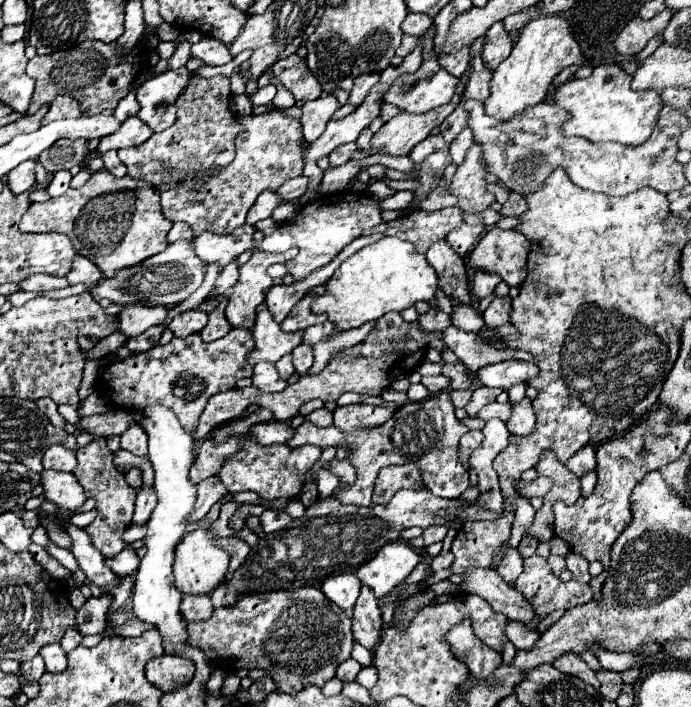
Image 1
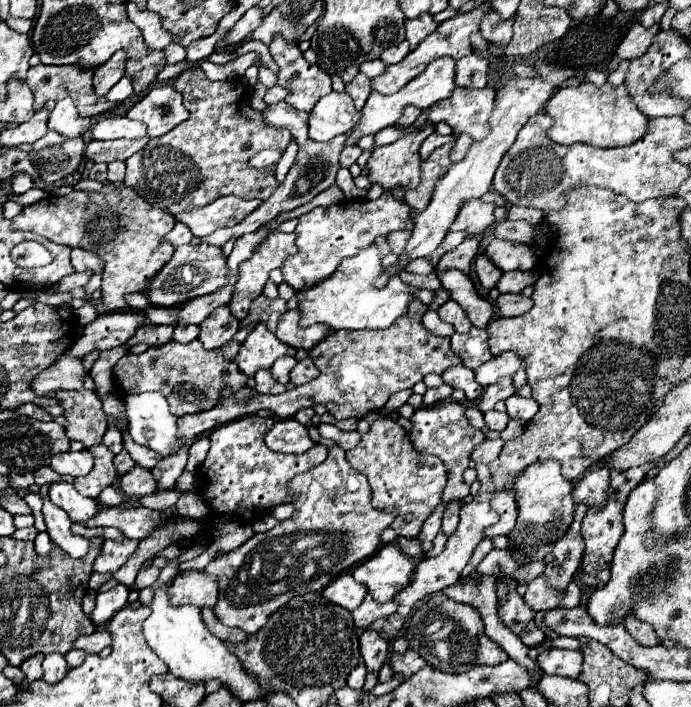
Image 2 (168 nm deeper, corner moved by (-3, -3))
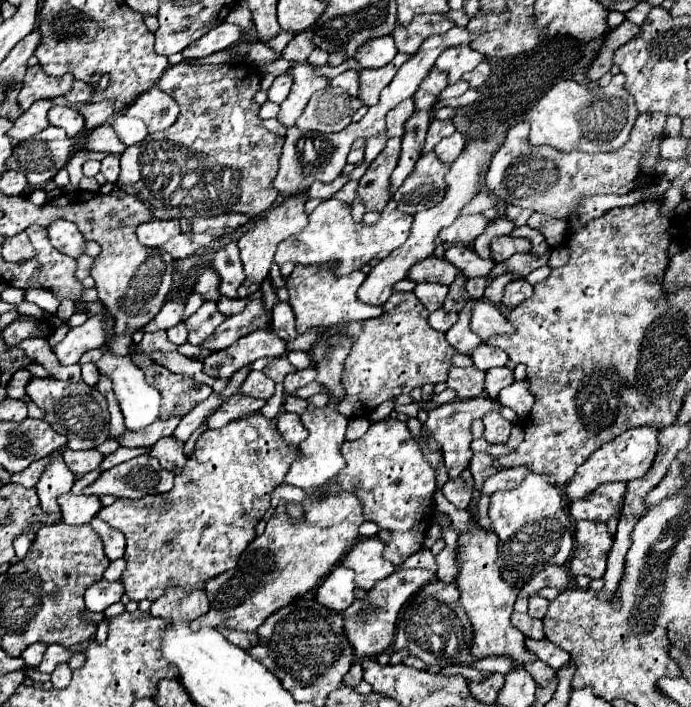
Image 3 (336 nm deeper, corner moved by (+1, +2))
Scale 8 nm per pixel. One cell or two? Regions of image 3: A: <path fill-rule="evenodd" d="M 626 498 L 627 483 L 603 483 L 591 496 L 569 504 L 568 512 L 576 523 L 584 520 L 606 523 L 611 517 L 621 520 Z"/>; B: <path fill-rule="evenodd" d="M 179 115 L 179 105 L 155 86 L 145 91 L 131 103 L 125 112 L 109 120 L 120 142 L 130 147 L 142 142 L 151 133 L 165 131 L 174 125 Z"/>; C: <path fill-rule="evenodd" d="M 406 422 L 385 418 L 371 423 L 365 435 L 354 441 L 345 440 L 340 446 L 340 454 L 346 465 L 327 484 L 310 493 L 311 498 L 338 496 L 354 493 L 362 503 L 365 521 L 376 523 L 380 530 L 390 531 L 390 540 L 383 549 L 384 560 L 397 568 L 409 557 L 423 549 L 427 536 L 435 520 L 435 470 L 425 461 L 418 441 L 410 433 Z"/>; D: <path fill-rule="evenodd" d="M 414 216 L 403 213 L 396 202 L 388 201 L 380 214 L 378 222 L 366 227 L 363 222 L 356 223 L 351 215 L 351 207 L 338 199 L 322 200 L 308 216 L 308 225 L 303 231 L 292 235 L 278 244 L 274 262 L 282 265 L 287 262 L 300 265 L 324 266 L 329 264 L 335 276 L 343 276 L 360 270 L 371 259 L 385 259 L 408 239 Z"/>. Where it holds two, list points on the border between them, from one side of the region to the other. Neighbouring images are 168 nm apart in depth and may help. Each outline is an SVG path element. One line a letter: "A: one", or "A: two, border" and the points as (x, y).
A: one
B: two, border (124, 113), (139, 118), (149, 133)
C: one
D: one

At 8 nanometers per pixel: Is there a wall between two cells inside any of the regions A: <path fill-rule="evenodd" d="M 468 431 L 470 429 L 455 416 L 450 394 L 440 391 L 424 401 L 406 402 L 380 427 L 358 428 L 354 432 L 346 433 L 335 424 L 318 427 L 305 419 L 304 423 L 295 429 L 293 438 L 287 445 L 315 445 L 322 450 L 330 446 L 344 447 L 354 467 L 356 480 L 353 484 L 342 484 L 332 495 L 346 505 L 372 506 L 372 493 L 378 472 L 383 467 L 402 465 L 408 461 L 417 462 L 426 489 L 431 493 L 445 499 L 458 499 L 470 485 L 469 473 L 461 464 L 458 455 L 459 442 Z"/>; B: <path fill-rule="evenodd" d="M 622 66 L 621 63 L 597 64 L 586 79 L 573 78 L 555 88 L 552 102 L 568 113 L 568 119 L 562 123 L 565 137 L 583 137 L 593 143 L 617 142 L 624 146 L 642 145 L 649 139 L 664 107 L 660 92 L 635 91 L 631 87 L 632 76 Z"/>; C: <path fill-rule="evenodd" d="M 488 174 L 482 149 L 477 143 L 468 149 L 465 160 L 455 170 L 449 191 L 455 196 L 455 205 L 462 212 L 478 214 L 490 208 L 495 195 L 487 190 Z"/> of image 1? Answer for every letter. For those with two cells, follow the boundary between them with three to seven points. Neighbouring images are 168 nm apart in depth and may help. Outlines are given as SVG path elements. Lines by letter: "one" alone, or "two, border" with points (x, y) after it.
A: one
B: one
C: one

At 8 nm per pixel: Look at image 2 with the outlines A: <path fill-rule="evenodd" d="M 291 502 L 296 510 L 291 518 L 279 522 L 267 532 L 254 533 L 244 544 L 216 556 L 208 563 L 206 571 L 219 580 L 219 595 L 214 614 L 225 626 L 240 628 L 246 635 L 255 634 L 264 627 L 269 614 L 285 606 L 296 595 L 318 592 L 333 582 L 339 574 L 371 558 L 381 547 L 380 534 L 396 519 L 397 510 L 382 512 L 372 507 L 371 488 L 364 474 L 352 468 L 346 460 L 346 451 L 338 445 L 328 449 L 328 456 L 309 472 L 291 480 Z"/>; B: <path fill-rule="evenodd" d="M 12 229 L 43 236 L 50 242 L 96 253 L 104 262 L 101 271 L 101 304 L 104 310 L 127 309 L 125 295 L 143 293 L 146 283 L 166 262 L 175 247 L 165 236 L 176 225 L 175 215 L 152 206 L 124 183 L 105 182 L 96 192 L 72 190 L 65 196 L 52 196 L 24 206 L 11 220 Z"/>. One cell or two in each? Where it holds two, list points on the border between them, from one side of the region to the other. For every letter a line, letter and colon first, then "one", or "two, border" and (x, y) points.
A: one
B: one

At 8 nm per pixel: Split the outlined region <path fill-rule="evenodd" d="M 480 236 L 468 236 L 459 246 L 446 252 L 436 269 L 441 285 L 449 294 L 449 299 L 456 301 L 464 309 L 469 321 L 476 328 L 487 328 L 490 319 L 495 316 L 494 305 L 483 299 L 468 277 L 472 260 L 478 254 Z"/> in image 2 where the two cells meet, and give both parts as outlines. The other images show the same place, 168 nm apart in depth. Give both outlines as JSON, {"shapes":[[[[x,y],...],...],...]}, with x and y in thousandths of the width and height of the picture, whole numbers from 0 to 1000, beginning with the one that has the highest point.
{"shapes":[[[[677,334],[664,348],[658,348],[656,354],[645,356],[631,380],[631,386],[661,379],[677,389],[685,379],[683,368],[687,369],[689,359],[692,359],[692,342],[696,342],[695,334]]],[[[653,379],[632,386],[638,403],[671,437],[679,454],[689,464],[705,464],[709,451],[716,447],[715,431],[699,423],[690,413],[683,396],[670,383]]]]}

